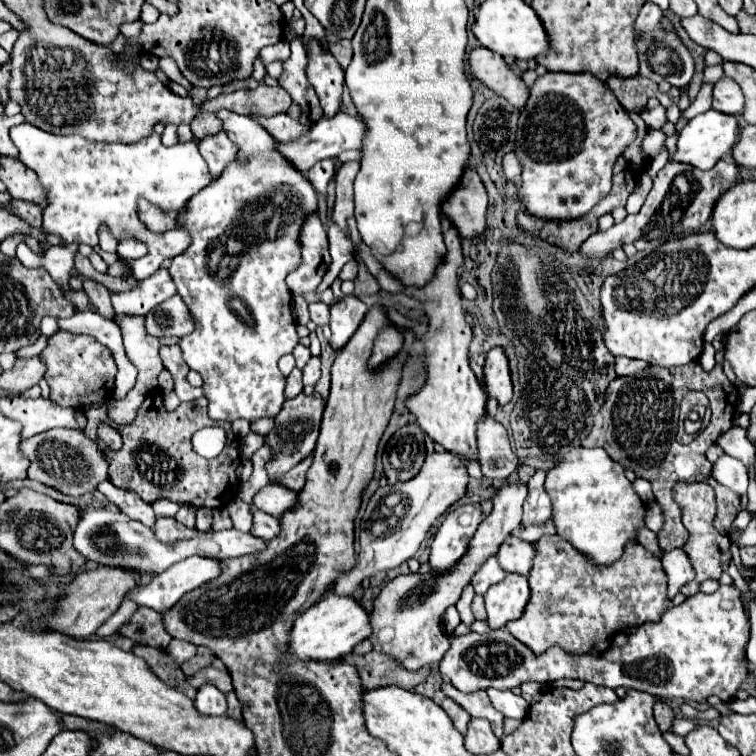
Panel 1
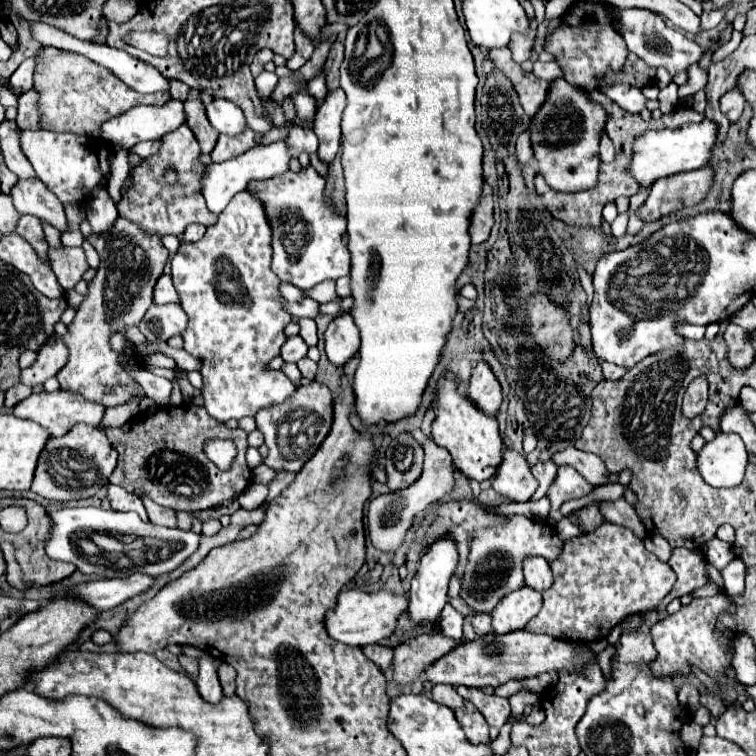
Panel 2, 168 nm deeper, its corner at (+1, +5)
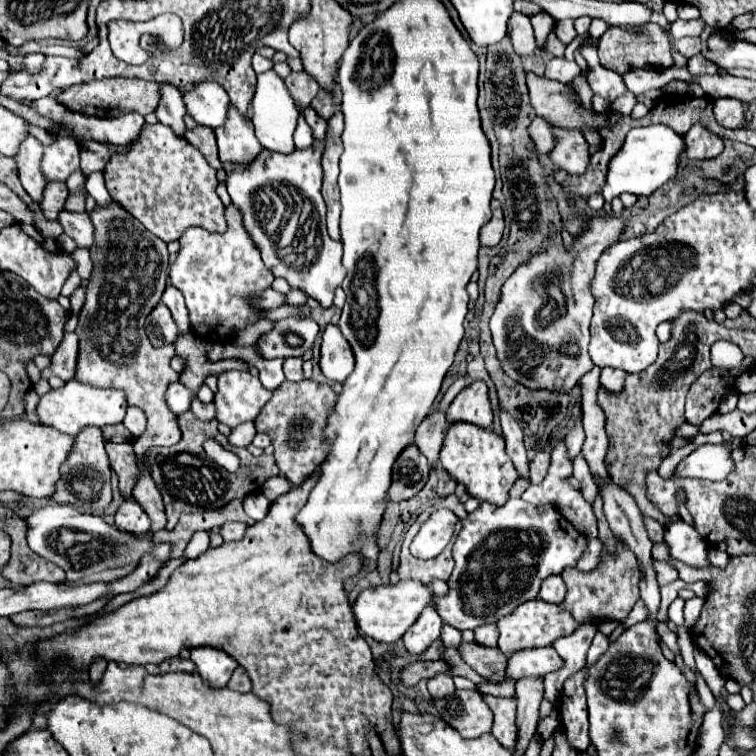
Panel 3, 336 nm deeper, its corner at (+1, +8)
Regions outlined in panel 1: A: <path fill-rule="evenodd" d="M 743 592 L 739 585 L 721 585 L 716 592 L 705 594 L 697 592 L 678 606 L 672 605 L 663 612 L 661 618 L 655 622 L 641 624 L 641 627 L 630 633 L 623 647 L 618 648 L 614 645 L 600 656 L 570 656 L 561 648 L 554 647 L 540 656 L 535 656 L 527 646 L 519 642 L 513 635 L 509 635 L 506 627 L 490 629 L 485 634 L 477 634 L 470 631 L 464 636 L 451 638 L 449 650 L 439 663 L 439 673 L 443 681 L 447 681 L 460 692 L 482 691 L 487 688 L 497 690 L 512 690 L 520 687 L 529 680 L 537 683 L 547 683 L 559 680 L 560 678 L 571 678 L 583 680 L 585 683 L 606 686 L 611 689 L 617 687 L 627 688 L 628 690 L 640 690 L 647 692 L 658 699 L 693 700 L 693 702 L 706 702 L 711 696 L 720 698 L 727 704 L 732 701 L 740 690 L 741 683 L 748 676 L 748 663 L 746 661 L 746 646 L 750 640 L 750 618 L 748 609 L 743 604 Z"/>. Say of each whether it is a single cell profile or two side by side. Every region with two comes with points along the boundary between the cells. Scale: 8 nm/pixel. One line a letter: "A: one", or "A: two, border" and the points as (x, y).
A: one

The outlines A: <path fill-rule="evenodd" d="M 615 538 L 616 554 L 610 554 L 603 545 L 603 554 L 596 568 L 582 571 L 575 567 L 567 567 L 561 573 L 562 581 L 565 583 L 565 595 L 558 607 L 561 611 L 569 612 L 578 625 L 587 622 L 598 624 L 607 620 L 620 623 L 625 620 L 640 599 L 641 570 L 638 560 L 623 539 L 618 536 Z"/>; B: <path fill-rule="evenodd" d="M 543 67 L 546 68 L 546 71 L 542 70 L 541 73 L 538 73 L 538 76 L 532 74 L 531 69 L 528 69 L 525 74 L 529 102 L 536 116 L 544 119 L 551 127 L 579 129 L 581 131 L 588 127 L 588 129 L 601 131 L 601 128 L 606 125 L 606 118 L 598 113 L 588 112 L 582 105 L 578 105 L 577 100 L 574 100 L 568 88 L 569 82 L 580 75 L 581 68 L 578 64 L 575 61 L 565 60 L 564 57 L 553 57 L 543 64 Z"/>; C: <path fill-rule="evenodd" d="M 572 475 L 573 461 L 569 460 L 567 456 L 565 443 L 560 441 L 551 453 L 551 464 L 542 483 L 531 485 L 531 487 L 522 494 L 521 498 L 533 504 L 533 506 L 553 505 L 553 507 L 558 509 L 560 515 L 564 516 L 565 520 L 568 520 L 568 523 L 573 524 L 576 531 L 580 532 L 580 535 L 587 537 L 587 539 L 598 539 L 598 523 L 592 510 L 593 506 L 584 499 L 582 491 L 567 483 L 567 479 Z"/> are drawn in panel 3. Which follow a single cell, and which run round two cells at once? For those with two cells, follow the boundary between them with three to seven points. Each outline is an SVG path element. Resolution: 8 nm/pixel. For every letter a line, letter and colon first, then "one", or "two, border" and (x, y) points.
A: one
B: two, border (541, 72), (545, 77), (556, 79), (567, 85)
C: one

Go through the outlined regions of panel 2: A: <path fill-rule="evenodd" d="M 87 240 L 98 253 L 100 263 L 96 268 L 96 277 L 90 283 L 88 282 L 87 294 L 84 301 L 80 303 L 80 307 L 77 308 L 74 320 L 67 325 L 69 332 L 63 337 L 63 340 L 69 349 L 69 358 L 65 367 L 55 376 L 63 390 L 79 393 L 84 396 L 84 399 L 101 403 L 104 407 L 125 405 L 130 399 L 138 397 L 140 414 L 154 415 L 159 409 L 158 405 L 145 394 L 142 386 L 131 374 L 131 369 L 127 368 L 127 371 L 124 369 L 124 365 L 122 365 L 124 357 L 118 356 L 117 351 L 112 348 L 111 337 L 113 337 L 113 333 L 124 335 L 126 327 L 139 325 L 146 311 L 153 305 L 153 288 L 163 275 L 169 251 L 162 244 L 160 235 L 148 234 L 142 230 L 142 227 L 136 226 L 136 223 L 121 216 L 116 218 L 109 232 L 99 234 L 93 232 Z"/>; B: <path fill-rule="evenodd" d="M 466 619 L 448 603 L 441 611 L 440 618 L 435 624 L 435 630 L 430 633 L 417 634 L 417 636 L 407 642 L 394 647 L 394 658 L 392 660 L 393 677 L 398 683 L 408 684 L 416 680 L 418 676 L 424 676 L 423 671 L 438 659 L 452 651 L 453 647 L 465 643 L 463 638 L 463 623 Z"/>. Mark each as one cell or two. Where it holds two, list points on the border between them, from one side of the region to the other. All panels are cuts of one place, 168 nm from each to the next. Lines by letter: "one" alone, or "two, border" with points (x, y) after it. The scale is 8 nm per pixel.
A: one
B: two, border (435, 630), (437, 629), (443, 634), (461, 637)

